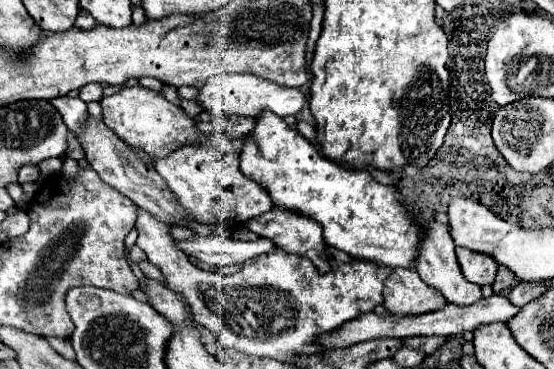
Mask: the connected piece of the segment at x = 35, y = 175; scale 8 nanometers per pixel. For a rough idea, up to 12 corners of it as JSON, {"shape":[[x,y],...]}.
{"shape":[[22,166],[18,182],[36,182],[40,172],[36,166]]}

